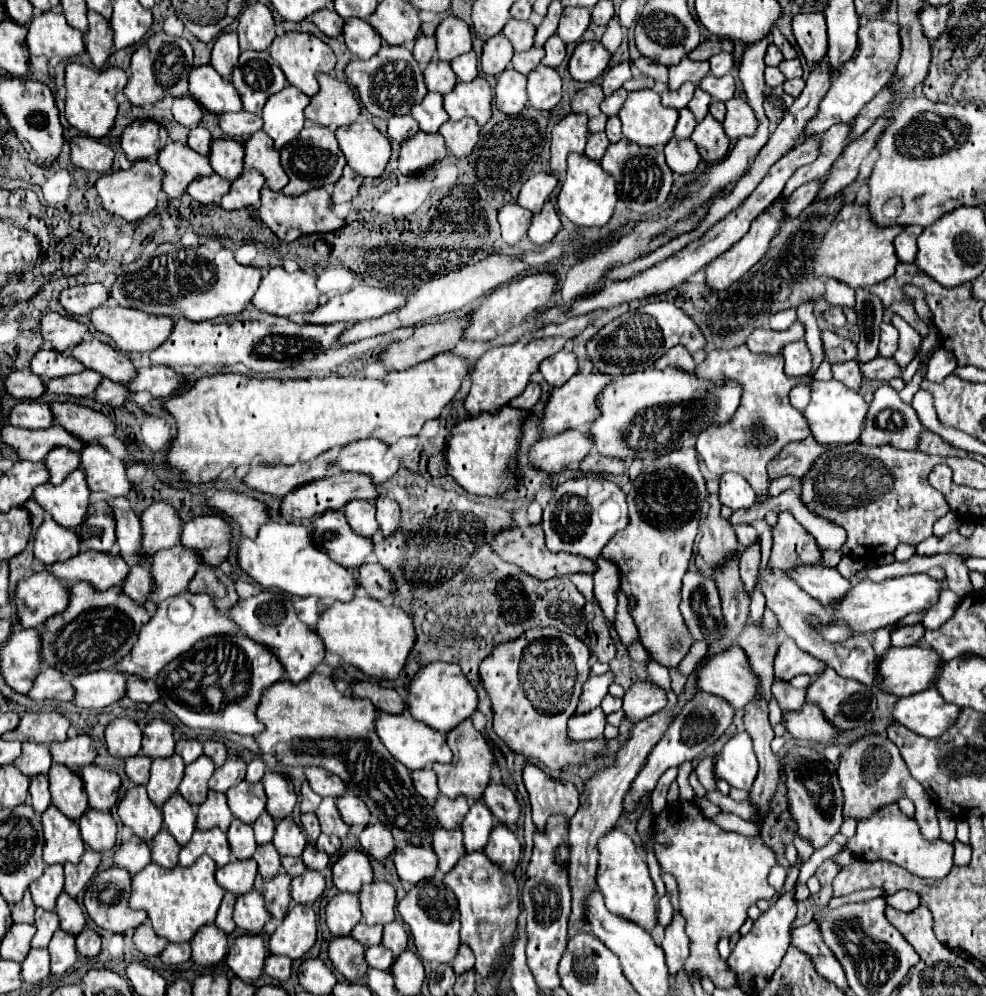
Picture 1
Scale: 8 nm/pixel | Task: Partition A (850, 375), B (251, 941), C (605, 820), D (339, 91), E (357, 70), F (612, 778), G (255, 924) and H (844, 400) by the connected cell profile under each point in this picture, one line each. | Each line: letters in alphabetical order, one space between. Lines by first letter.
A
B
C F
D
E
G
H

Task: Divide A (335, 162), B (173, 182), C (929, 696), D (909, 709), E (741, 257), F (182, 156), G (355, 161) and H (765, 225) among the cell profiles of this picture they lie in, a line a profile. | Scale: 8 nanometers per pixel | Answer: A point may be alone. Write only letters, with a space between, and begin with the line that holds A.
A
B F
C D
E H
G

